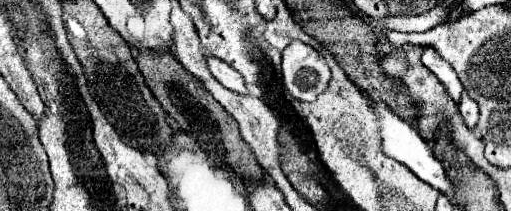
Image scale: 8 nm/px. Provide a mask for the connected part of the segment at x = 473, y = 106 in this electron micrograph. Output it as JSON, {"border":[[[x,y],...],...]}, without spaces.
{"border":[[[465,91],[461,93],[459,113],[461,113],[461,117],[463,117],[463,121],[465,121],[465,125],[467,125],[469,129],[477,125],[477,119],[479,119],[479,107],[477,107],[477,103],[475,103]]]}

